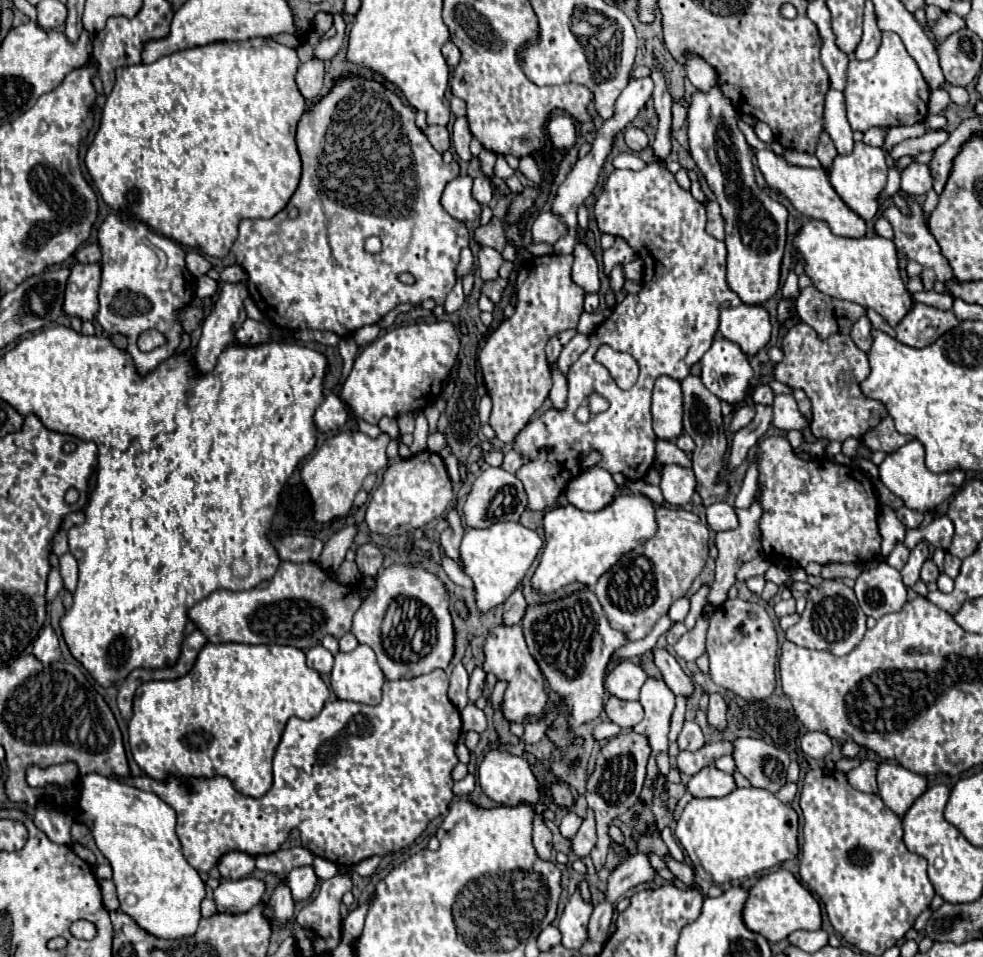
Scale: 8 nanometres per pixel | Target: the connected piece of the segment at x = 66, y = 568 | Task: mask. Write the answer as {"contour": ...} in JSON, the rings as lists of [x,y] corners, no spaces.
{"contour":[[[64,553],[58,557],[60,561],[60,575],[64,579],[64,587],[74,591],[76,589],[76,581],[78,581],[78,567],[76,567],[76,559],[70,553]]]}

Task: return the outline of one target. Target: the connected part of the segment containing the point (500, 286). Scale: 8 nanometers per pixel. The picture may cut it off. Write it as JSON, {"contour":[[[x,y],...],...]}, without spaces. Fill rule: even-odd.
{"contour":[[[494,279],[494,281],[484,281],[482,285],[482,295],[486,295],[492,303],[498,303],[500,301],[500,295],[506,287],[506,281],[504,279]]]}

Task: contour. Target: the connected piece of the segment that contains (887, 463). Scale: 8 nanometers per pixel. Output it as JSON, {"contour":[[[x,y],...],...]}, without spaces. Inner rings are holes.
{"contour":[[[916,439],[908,441],[904,447],[888,453],[878,469],[880,469],[880,481],[894,495],[902,497],[908,509],[914,509],[914,511],[920,511],[920,513],[932,511],[938,505],[942,505],[944,501],[952,499],[956,489],[960,489],[964,485],[964,481],[966,481],[966,475],[960,469],[948,471],[948,473],[932,473],[932,471],[928,471],[928,467],[924,465],[924,447]]]}

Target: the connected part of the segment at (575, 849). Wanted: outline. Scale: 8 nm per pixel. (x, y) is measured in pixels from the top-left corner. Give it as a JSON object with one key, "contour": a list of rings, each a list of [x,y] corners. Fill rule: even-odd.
{"contour":[[[588,815],[582,823],[582,827],[578,829],[578,833],[570,839],[570,849],[576,857],[588,857],[592,847],[594,847],[594,817]]]}

